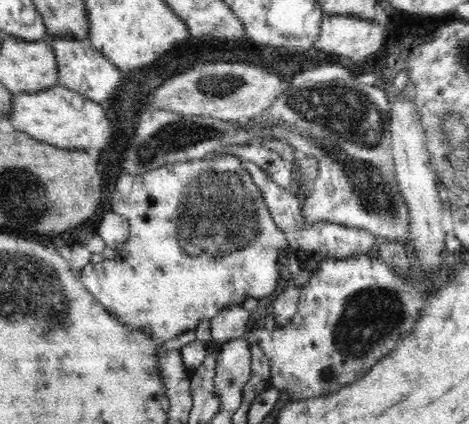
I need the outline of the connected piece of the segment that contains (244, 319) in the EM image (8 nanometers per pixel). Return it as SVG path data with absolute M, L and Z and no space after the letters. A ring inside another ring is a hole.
M230 304L230 306L222 308L218 315L212 318L211 335L218 345L218 349L228 340L246 336L249 314L242 305Z

